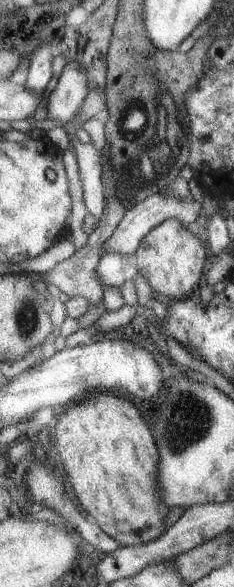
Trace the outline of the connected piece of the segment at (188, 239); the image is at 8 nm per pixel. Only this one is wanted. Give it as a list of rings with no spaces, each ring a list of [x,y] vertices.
[[[175,218],[166,219],[153,226],[145,237],[139,240],[134,255],[137,261],[136,269],[147,280],[154,297],[165,302],[183,300],[189,296],[199,282],[201,272],[204,272],[205,248],[199,242],[199,236],[191,234]]]

